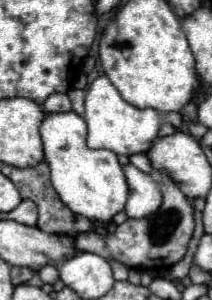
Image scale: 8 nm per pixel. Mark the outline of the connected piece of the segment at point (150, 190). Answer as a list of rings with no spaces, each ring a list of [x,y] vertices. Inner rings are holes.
[[[132,164],[124,166],[124,174],[130,188],[130,198],[124,208],[128,218],[144,218],[156,212],[162,204],[162,194],[154,178],[150,174],[144,174]]]

